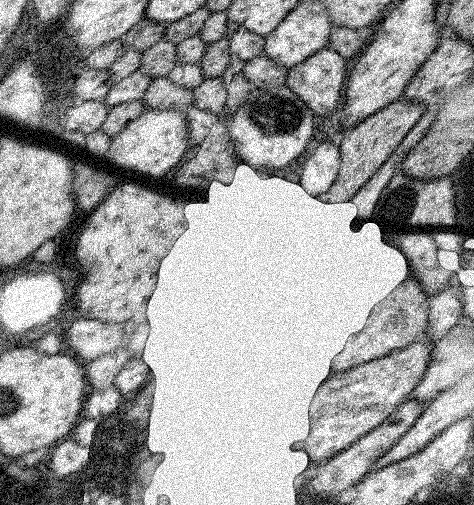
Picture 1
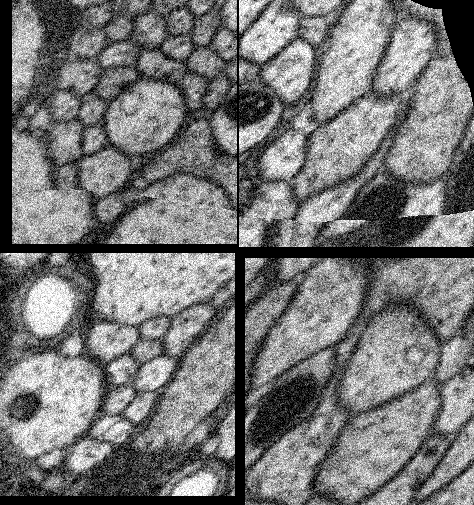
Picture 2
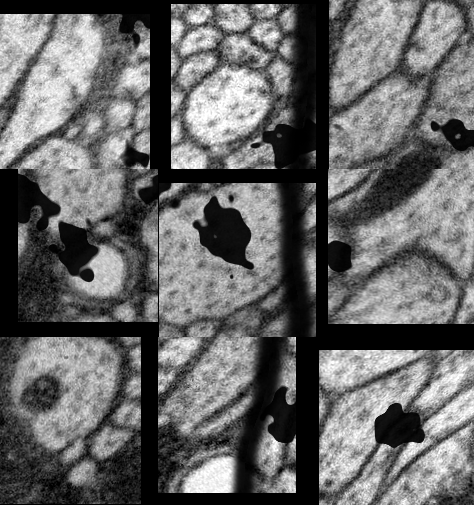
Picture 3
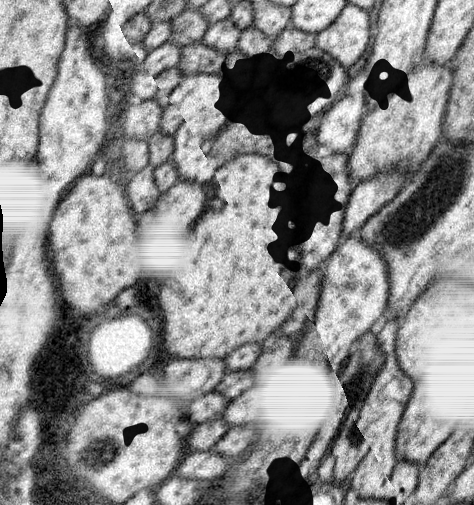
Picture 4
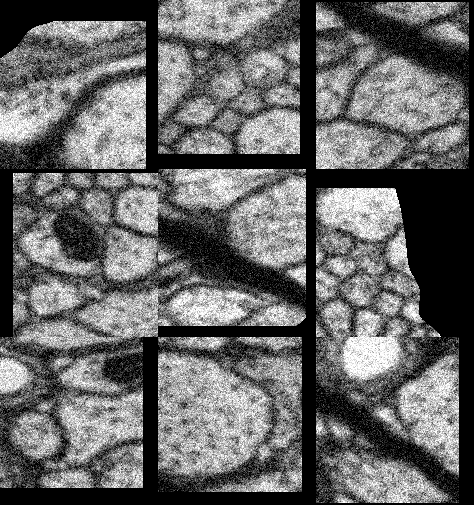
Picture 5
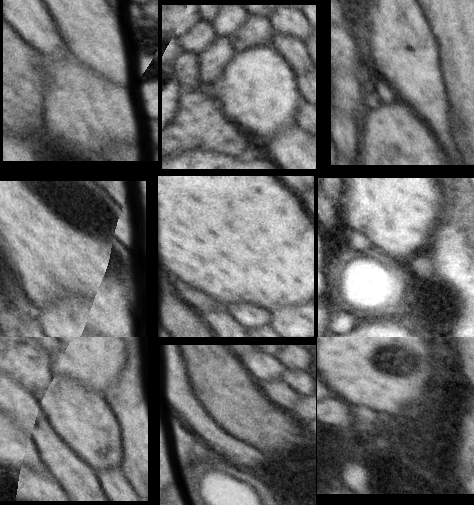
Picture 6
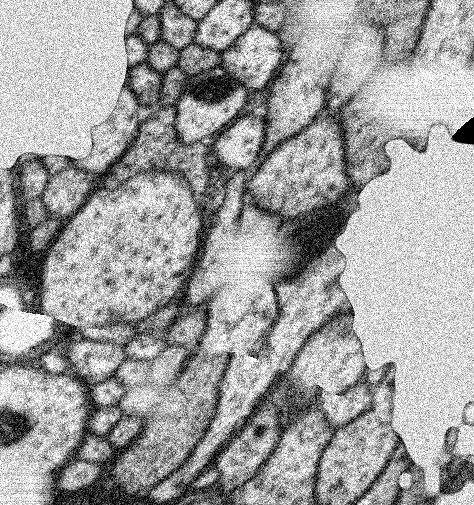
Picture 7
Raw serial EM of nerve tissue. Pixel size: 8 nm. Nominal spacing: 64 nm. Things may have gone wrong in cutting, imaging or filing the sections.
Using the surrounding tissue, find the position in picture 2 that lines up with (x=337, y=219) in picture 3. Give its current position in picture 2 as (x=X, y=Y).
(x=347, y=269)

